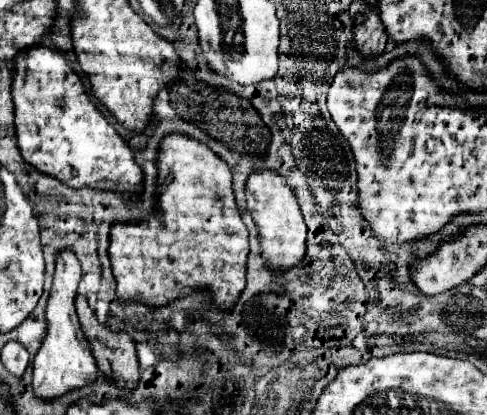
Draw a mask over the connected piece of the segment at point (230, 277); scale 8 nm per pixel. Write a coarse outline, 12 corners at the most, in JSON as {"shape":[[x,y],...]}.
{"shape":[[162,138],[160,210],[110,226],[118,298],[230,310],[248,230],[220,156]]}

